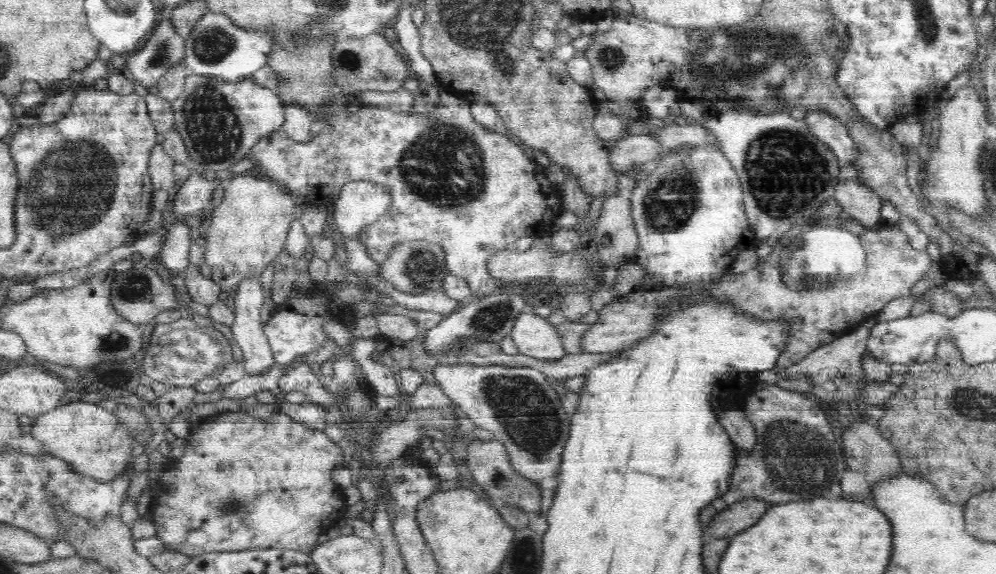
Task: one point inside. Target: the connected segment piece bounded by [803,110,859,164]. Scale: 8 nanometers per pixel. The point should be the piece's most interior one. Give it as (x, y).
(826, 128)

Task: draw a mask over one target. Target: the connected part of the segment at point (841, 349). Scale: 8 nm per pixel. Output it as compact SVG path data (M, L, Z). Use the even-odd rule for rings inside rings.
M876 314L869 315L860 325L844 336L837 337L830 344L822 346L810 352L800 362L792 366L779 369L781 384L787 385L790 380L803 374L811 382L811 391L808 396L816 396L822 400L834 400L836 403L843 402L846 398L859 398L859 390L863 387L863 380L866 379L861 365L861 356L867 352L868 340L872 328L875 325Z

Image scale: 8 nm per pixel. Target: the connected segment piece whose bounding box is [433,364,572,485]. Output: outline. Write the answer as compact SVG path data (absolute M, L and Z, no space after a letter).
M438 364L433 368L433 375L435 384L467 414L475 426L489 430L504 445L510 464L517 474L537 485L544 478L559 474L572 416L564 411L562 397L552 388L553 380L548 375L532 368L472 364Z

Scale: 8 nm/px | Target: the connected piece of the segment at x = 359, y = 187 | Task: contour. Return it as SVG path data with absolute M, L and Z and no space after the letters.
M368 181L347 182L333 203L334 224L344 238L356 237L364 227L386 214L390 204L392 197L382 185Z

